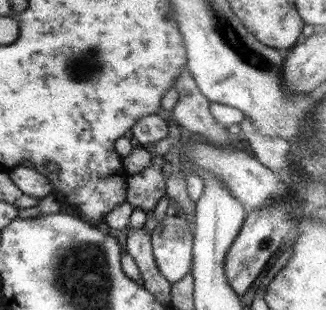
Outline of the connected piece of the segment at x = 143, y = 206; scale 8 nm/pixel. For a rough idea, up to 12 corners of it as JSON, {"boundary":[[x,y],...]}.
{"boundary":[[163,157],[126,179],[125,201],[153,211],[165,194]]}

